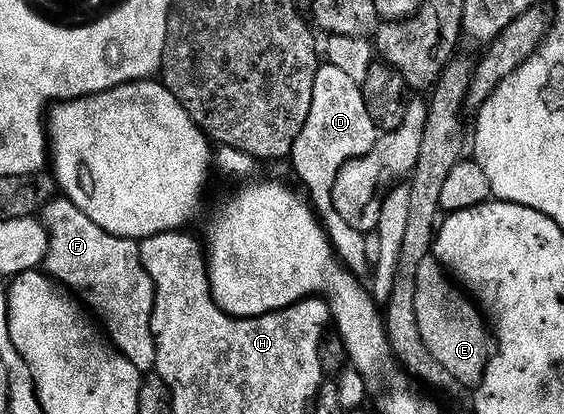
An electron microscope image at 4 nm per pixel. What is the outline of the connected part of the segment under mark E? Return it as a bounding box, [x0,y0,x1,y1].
[415,255,492,387]

